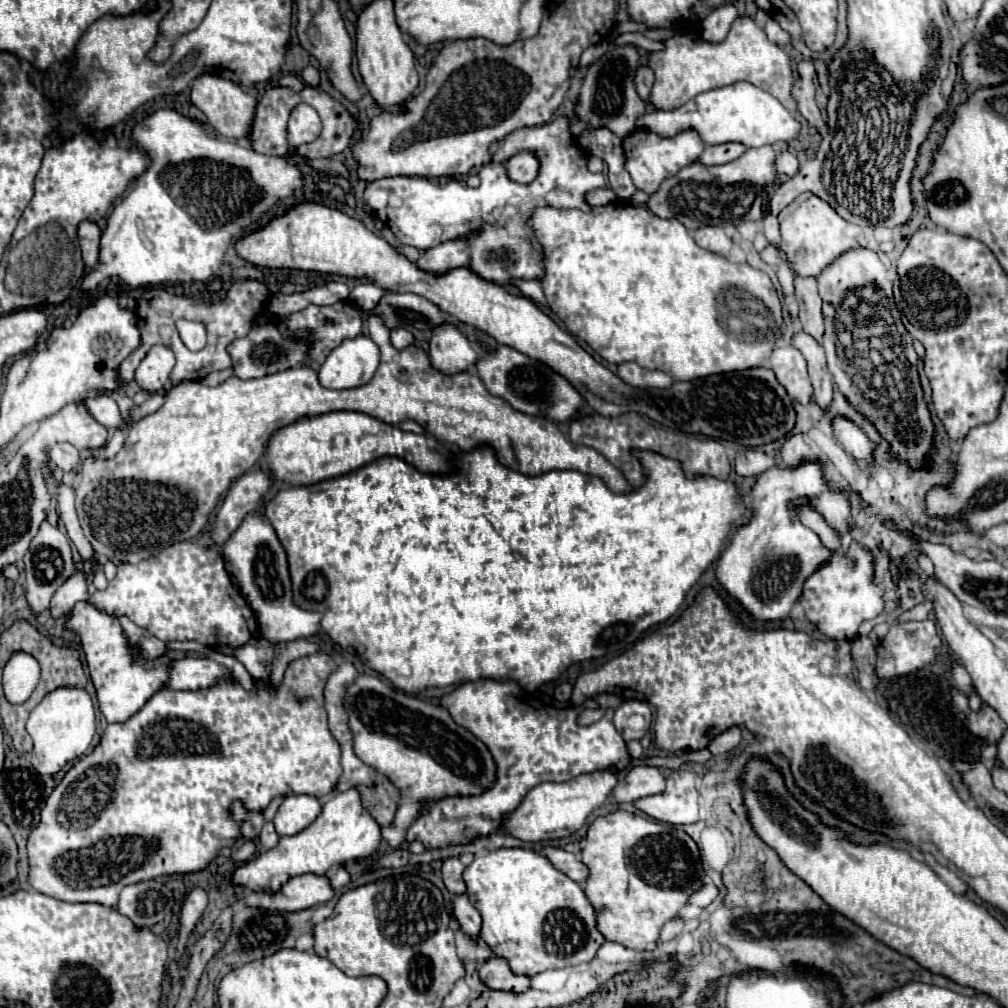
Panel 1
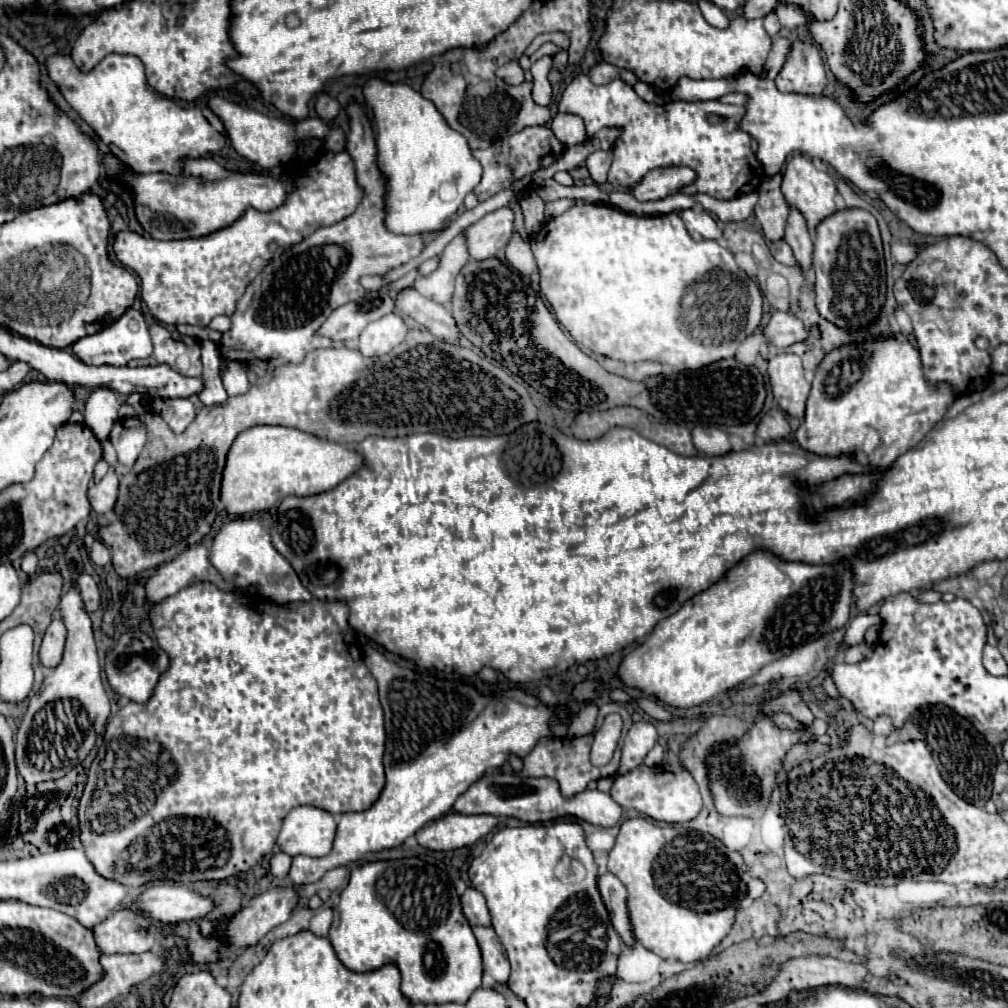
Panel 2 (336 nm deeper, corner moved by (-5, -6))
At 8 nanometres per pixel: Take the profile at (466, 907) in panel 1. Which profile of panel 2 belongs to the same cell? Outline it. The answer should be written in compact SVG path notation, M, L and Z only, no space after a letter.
M473 928L473 934L479 942L481 954L483 954L483 964L485 972L495 978L495 982L505 984L509 980L509 960L505 956L505 950L495 934L493 928Z

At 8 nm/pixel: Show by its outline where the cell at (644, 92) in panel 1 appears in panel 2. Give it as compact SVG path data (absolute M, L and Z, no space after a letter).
M599 62L595 64L591 70L589 70L589 78L593 84L607 84L615 78L621 78L625 80L627 84L635 84L637 82L637 76L631 72L631 70L625 70L625 68L617 68L613 64L607 64L607 62Z

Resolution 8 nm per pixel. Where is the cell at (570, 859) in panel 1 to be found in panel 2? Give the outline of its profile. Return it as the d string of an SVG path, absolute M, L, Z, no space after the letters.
M605 872L599 878L599 892L603 896L603 902L607 904L607 910L611 914L611 922L613 922L615 930L619 932L619 936L623 938L625 946L633 946L635 936L633 936L631 920L629 920L627 888L623 886L623 882L617 876Z

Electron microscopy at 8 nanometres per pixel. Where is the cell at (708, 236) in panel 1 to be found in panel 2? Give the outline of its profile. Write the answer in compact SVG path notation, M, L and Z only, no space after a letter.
M699 208L683 210L681 220L685 222L685 228L693 240L707 240L707 238L717 240L717 238L721 238L721 230L719 230L717 222L705 210L699 210Z

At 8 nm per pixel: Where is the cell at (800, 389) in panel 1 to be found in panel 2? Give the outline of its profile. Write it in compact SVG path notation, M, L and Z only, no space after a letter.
M777 354L769 360L767 372L773 388L773 398L781 410L793 418L803 418L811 384L803 376L801 358L795 354Z

